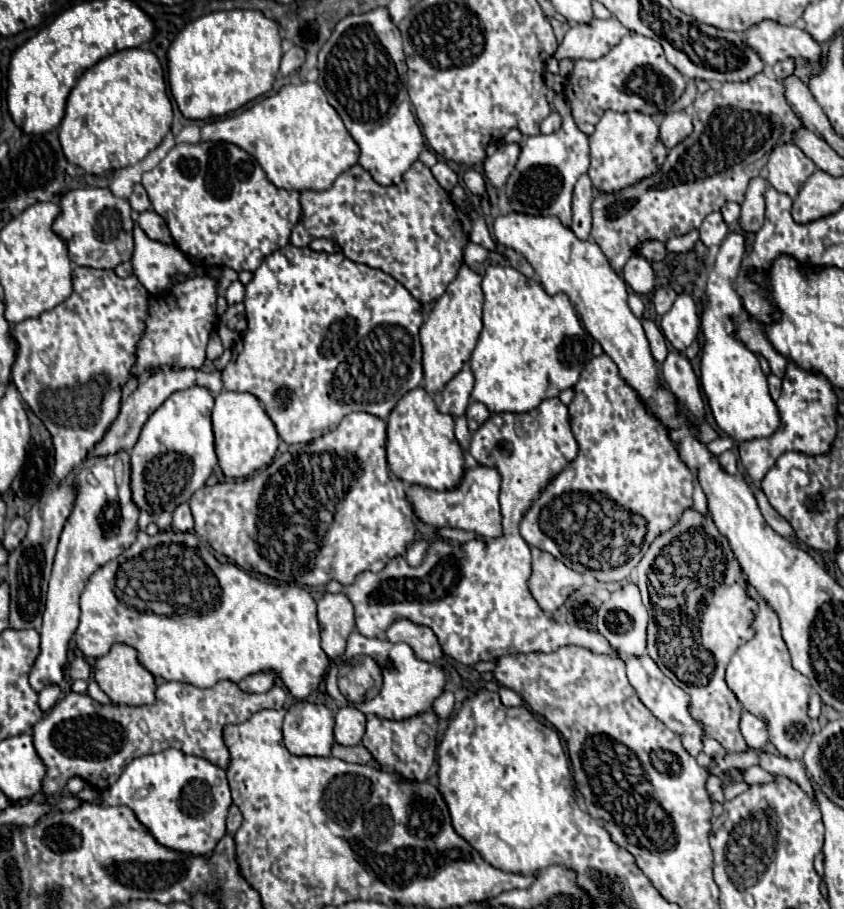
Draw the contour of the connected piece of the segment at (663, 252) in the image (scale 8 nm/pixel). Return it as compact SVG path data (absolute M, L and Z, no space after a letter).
M646 240L638 246L638 254L642 254L648 262L660 262L668 256L668 250L666 250L666 242L660 242L660 240Z

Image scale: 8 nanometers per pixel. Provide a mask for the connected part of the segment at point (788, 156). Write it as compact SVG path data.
M782 144L774 148L766 168L768 184L774 186L778 192L794 198L800 192L802 184L816 170L816 164L796 144Z

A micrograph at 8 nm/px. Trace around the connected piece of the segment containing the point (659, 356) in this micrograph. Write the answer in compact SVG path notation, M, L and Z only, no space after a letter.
M644 318L644 320L642 320L642 324L644 324L646 338L648 338L648 342L650 342L652 356L654 356L654 360L656 360L658 364L662 364L662 362L664 362L664 358L666 358L666 354L668 354L668 344L666 344L666 338L664 338L664 334L660 332L660 328L658 328L652 320Z

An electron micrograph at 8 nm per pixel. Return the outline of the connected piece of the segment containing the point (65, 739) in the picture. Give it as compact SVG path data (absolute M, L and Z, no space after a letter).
M220 680L212 688L194 688L184 682L164 682L158 686L158 698L150 706L102 706L90 696L66 694L62 700L50 708L42 720L34 726L34 748L46 766L46 776L42 780L42 794L58 794L66 788L72 776L80 776L96 790L110 788L122 774L122 770L138 756L162 752L166 748L178 748L184 754L206 758L208 762L226 768L230 762L228 748L222 740L222 728L226 724L246 722L252 714L266 708L266 694L242 692L236 682Z

